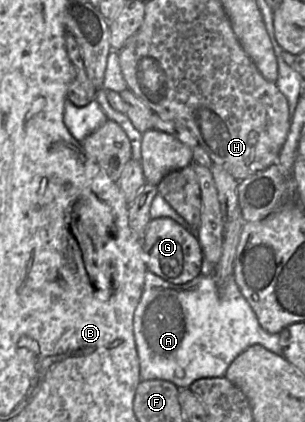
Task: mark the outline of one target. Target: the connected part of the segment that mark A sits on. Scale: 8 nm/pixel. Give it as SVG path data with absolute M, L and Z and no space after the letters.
M204 259L201 274L185 284L173 284L151 271L145 274L143 293L133 317L133 332L140 365L140 379L166 380L179 389L200 378L225 376L231 362L248 347L259 344L277 355L282 355L278 334L265 331L248 301L240 292L232 275L223 290L215 282L214 266Z

